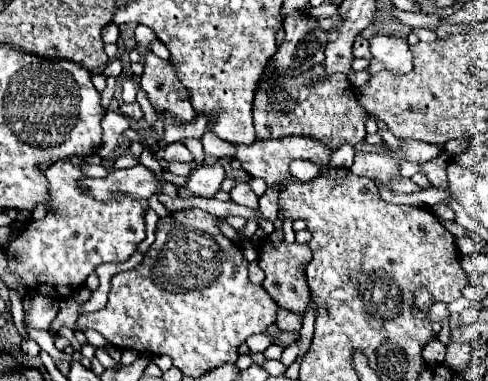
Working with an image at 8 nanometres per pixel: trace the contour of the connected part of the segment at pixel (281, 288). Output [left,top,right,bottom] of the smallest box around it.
[259,242,315,312]

